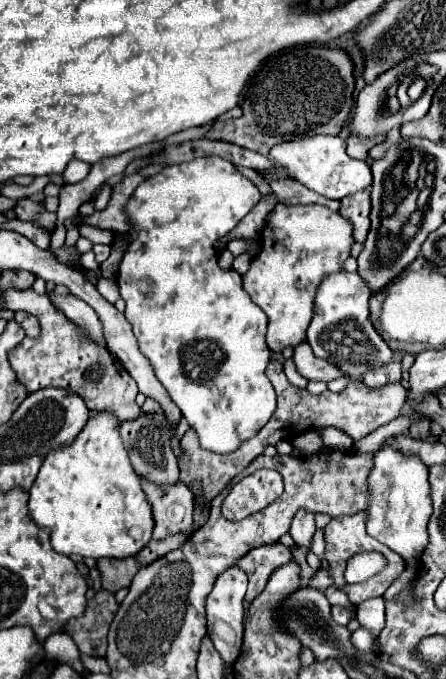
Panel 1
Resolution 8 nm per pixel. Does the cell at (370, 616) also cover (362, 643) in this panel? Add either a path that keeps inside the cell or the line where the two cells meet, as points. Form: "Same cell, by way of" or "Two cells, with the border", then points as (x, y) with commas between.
Two cells, with the border (361, 626), (365, 626), (365, 628), (369, 632), (371, 632), (372, 637), (376, 641)

